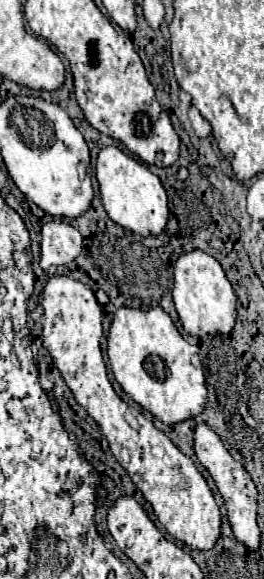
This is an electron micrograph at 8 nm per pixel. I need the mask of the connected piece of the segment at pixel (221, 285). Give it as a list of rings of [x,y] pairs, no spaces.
[[[202,250],[182,254],[174,268],[174,304],[184,330],[190,336],[216,336],[232,332],[236,324],[236,294],[216,258]]]

